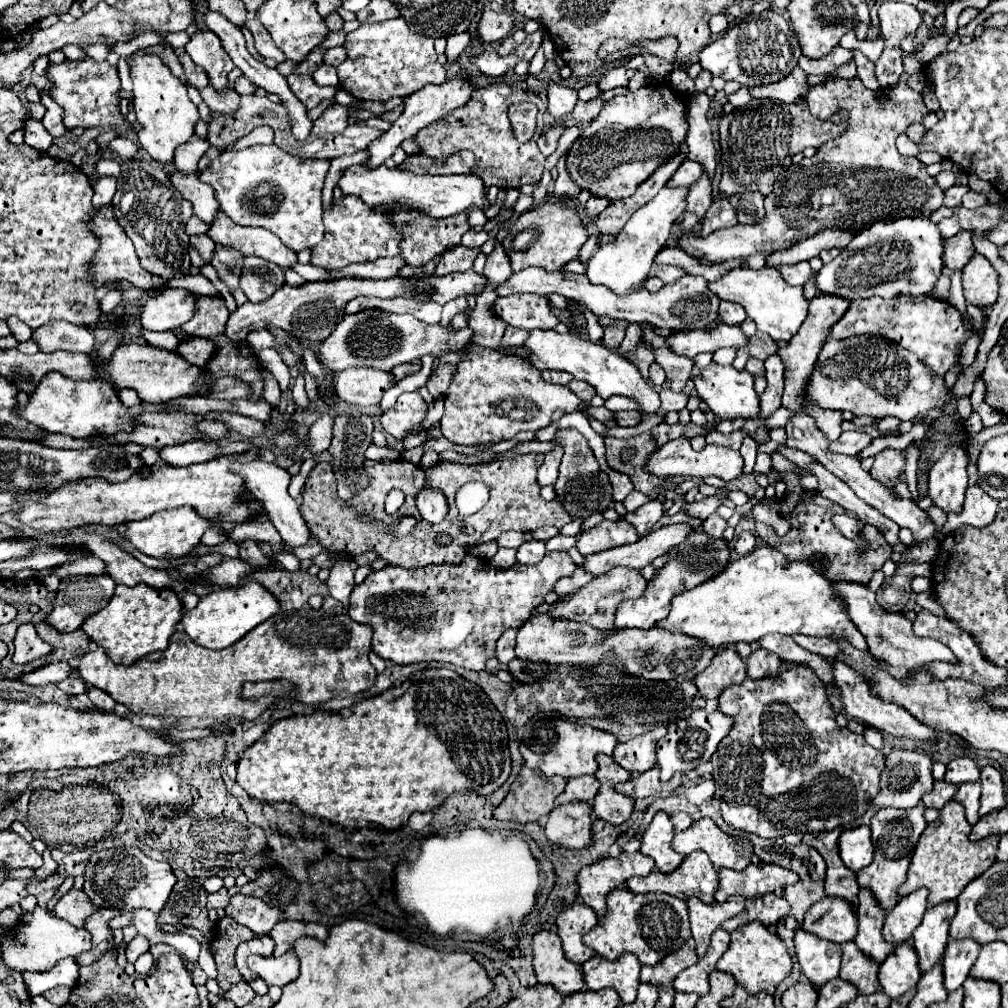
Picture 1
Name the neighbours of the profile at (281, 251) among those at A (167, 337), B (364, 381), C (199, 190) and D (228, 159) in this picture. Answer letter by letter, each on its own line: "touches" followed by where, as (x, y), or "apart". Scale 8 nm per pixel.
A: apart
B: apart
C: touches (214, 216)
D: touches (258, 226)

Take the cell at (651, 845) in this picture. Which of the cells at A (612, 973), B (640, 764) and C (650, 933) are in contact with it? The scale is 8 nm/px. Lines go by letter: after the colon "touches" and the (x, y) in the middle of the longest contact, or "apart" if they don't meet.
A: apart
B: apart
C: apart

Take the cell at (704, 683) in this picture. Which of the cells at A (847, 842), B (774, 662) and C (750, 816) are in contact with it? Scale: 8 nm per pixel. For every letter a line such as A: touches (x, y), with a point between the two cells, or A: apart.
A: apart
B: touches (746, 668)
C: touches (732, 685)

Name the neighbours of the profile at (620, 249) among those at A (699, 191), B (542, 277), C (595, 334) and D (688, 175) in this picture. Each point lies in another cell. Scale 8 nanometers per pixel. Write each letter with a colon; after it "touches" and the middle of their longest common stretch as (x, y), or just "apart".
A: touches (684, 198)
B: touches (610, 290)
C: apart
D: touches (676, 187)

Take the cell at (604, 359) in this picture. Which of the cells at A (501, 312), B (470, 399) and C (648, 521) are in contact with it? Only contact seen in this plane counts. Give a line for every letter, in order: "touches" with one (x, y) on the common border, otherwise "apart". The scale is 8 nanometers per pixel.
A: touches (540, 329)
B: touches (536, 368)
C: apart

